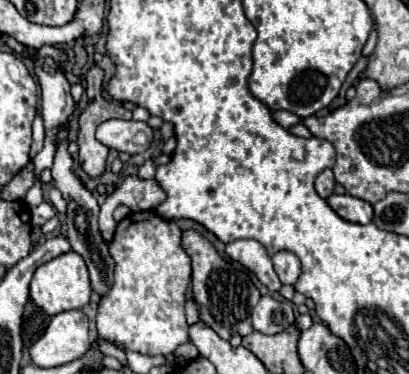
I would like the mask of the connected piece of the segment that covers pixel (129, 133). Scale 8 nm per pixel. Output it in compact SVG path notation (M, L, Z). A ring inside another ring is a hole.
M105 120L97 126L97 140L107 148L127 154L145 152L153 140L153 130L147 122L135 120Z

